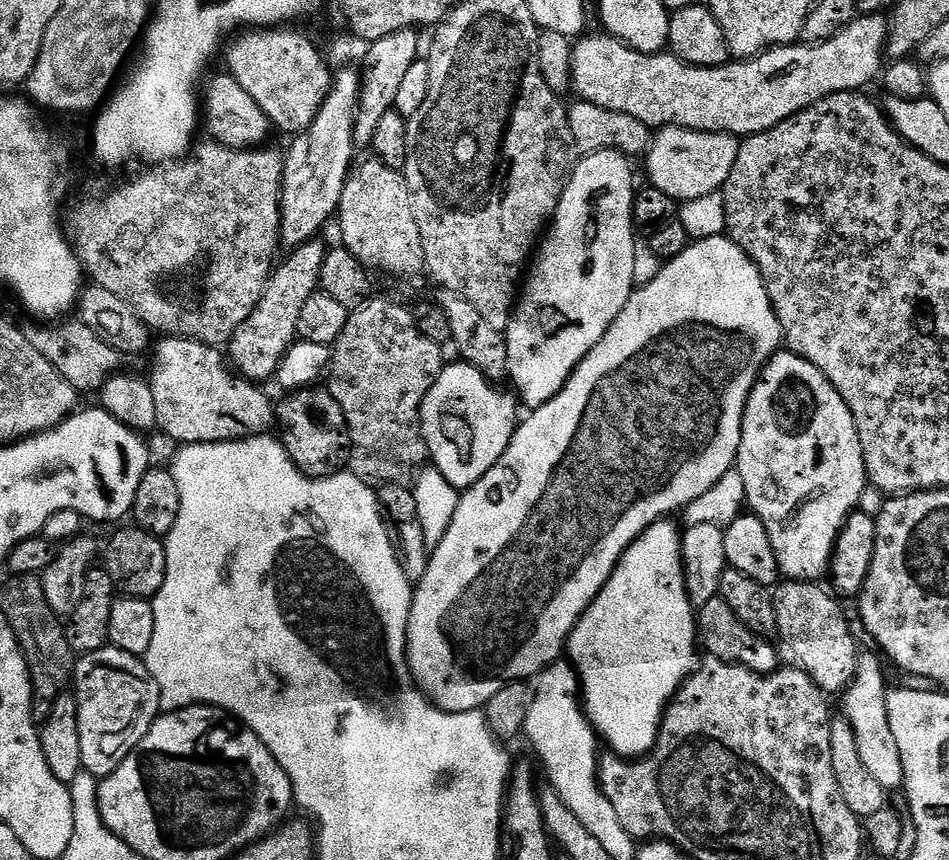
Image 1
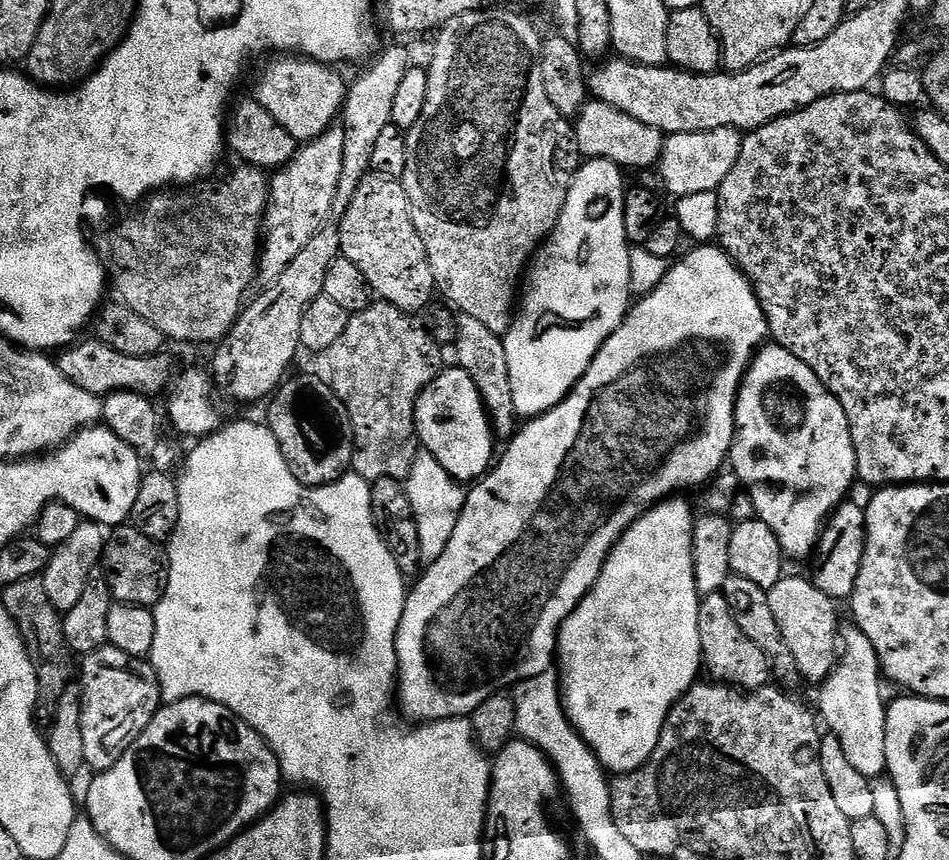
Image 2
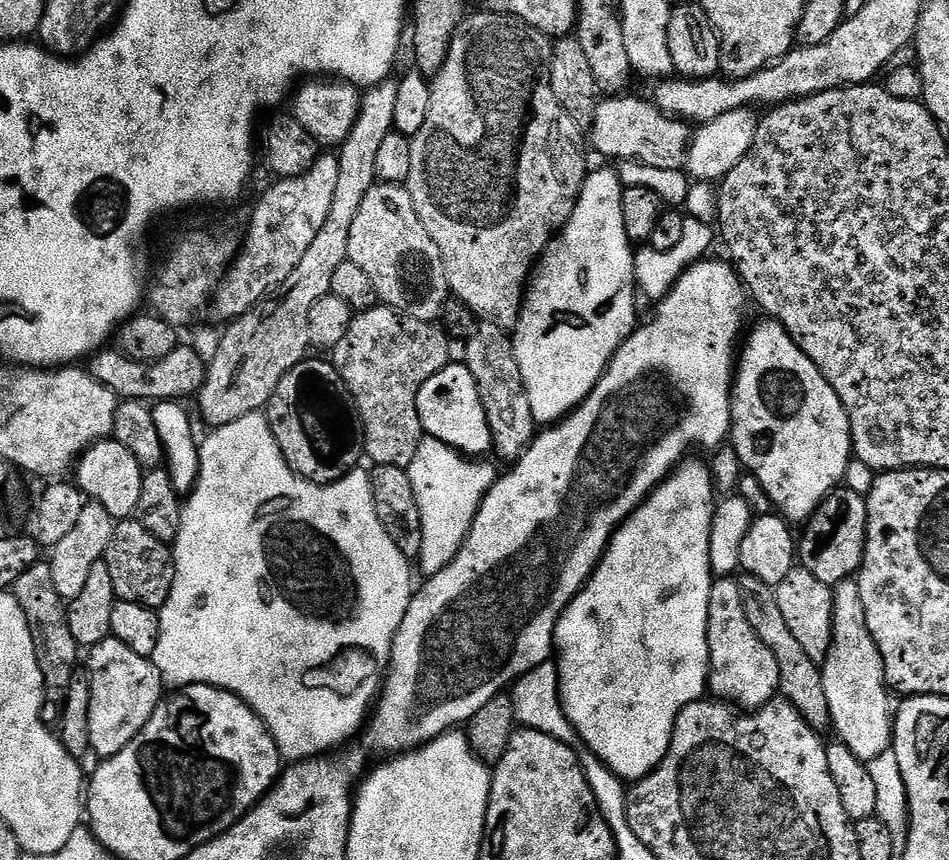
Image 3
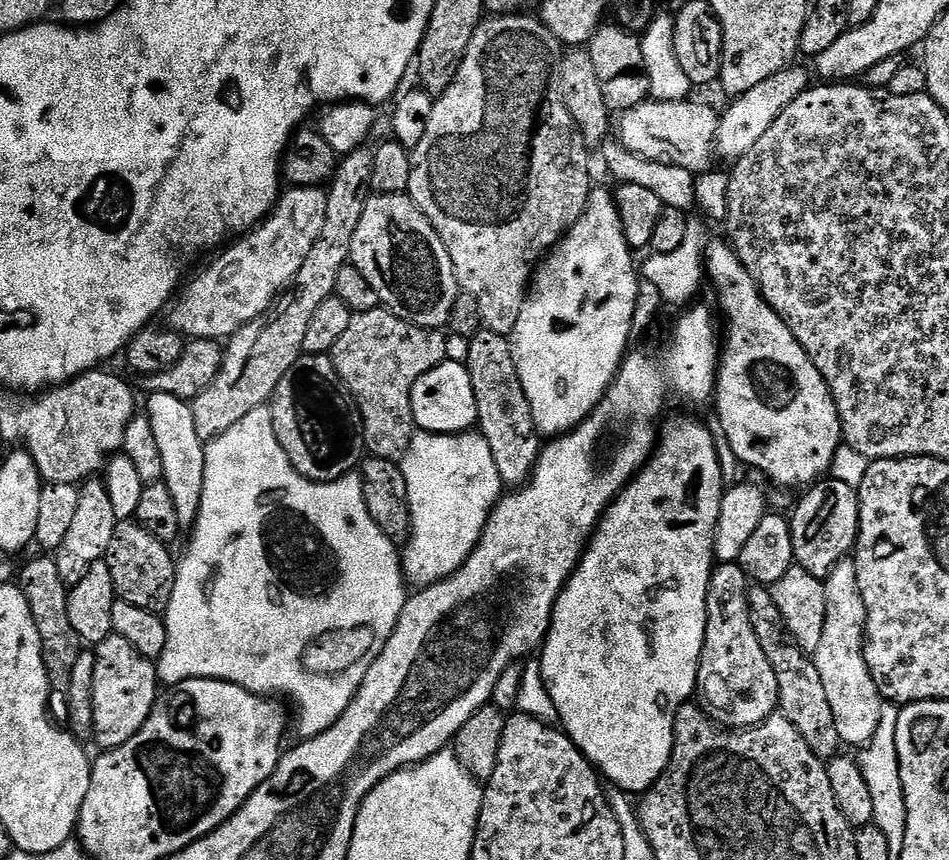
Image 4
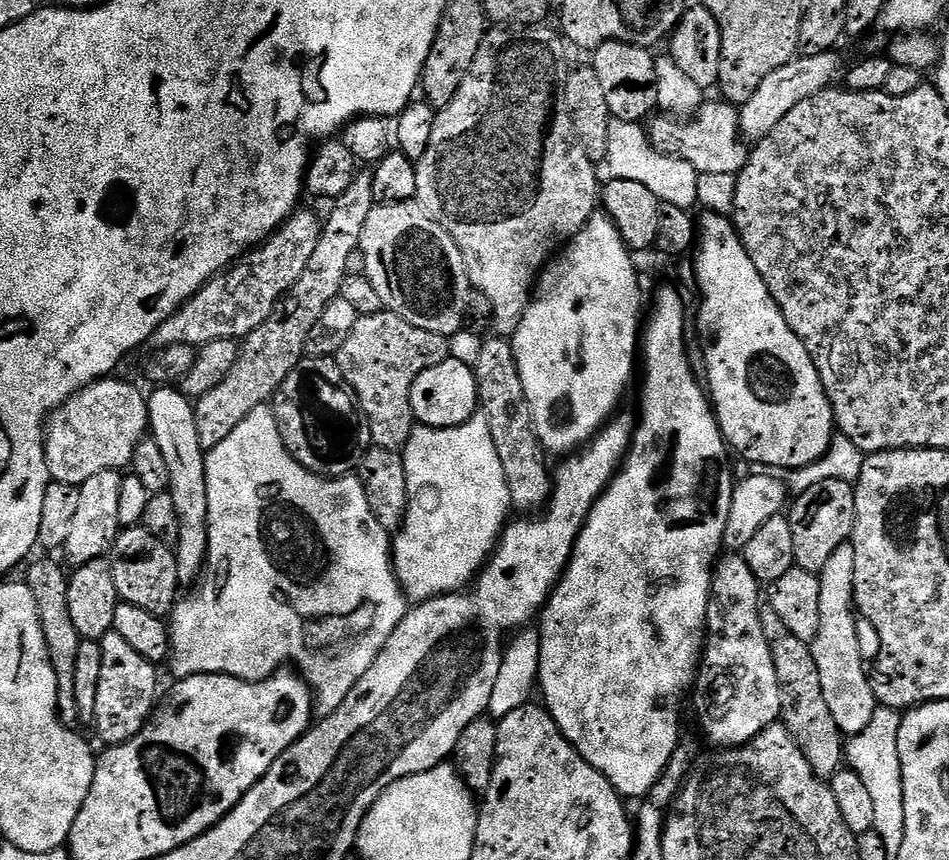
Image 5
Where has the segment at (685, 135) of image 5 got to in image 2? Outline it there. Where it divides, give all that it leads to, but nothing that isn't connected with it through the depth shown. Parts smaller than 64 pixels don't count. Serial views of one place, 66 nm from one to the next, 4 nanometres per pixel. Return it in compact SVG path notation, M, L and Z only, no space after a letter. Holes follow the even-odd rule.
M595 98L589 99L579 116L575 117L574 131L581 157L588 160L610 160L624 170L659 165L666 143L665 133L659 129L634 118L621 108L615 108Z

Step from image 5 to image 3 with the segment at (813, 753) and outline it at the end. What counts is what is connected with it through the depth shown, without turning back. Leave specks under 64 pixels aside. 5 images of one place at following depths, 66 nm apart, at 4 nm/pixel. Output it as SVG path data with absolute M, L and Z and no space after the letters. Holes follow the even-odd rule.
M744 574L739 577L742 606L746 610L746 618L758 634L758 638L774 654L778 662L780 675L779 695L791 702L793 708L813 730L828 728L831 725L830 706L826 702L826 686L821 665L802 650L802 645L790 634L790 626L786 626L786 618L782 618L782 610L778 610L778 598L775 587L758 578Z

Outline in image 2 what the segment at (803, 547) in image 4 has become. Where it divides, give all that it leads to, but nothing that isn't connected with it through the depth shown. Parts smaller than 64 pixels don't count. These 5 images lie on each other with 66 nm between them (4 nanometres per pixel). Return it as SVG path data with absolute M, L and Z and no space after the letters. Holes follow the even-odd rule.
M852 498L845 499L844 503L832 511L828 517L820 541L816 544L814 561L816 560L816 585L837 602L847 601L852 595L858 582L858 574L862 570L864 551L868 541L868 513L865 505L855 504Z

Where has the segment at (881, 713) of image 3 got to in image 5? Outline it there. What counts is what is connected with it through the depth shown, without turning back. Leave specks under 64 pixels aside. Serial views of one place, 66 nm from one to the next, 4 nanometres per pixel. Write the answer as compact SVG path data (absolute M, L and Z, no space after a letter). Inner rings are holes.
M850 542L838 546L818 575L822 586L822 598L818 598L820 621L818 634L810 647L814 662L818 662L818 678L822 678L826 706L830 706L830 714L834 714L834 722L838 722L840 731L851 738L870 726L870 718L874 718L878 707L866 664L864 668L864 656L860 653L860 632L856 629L854 546Z

